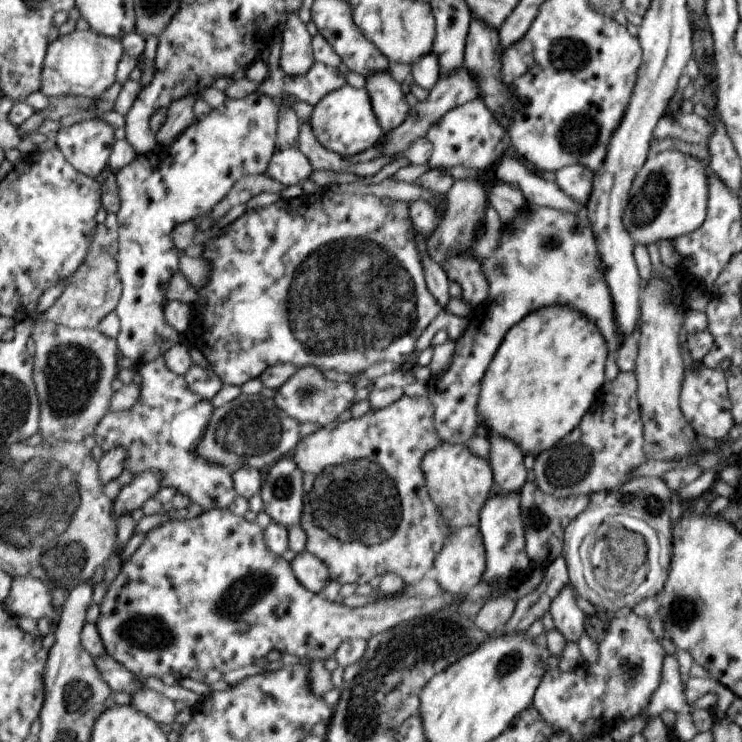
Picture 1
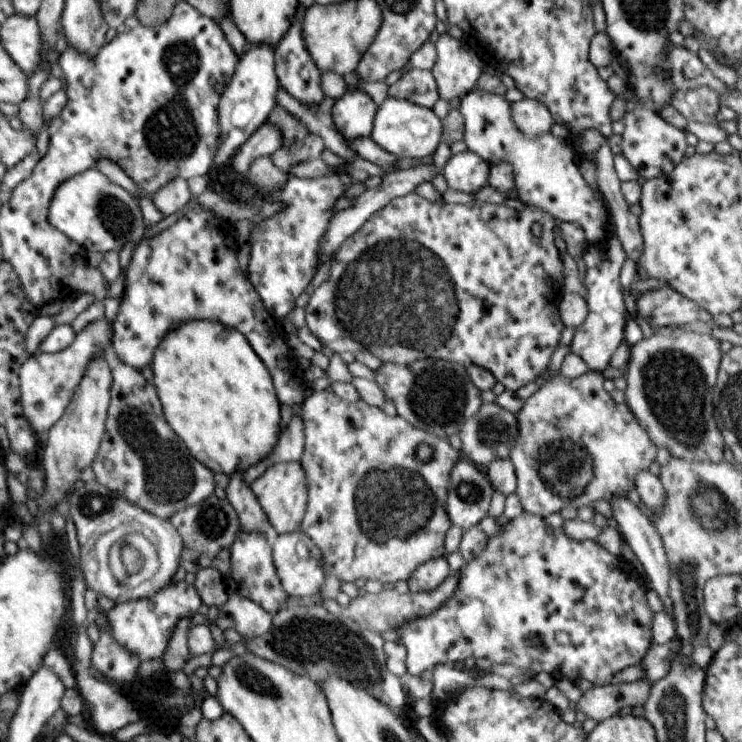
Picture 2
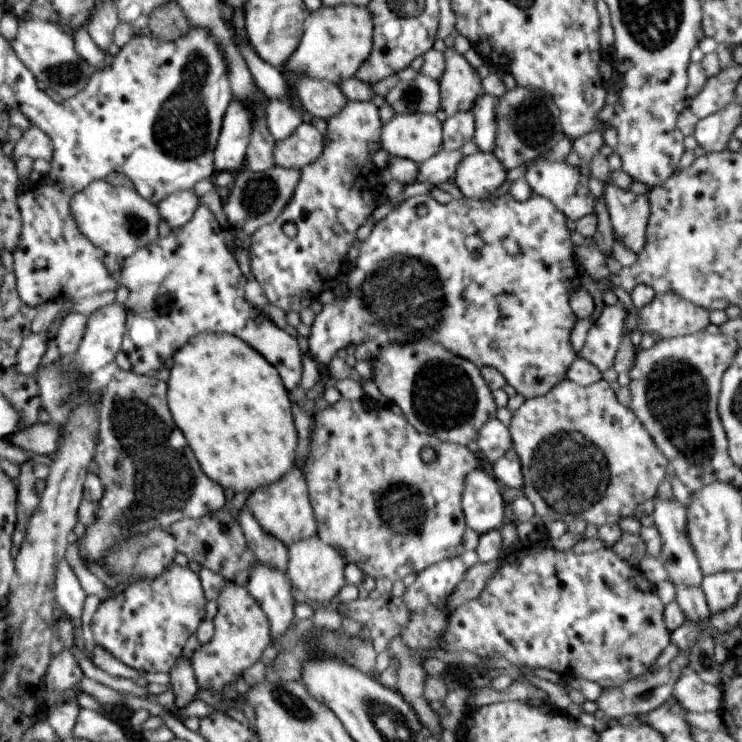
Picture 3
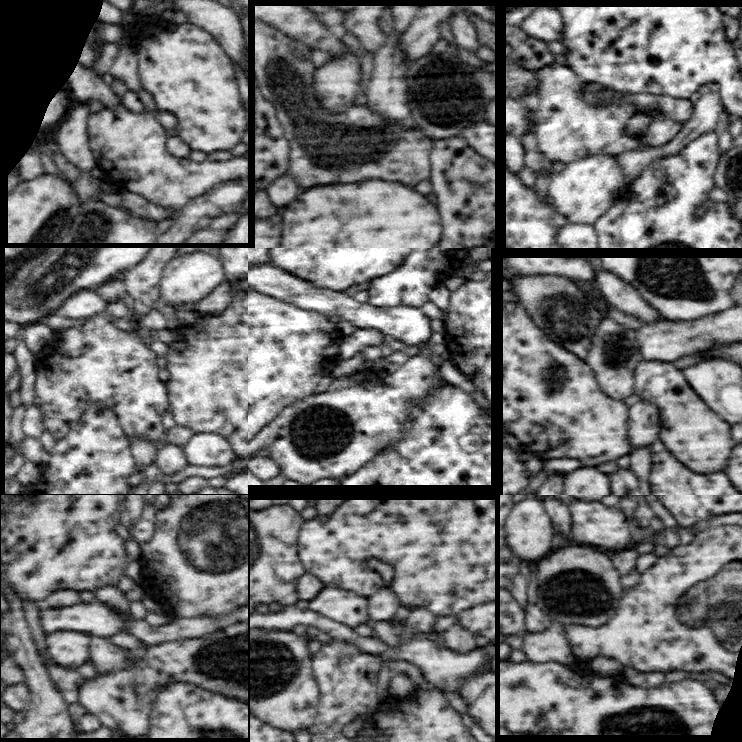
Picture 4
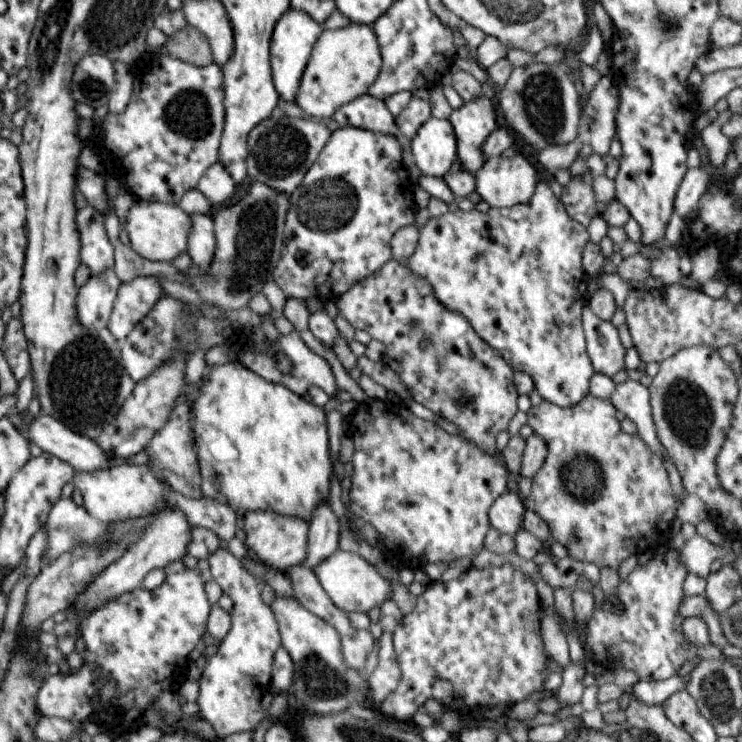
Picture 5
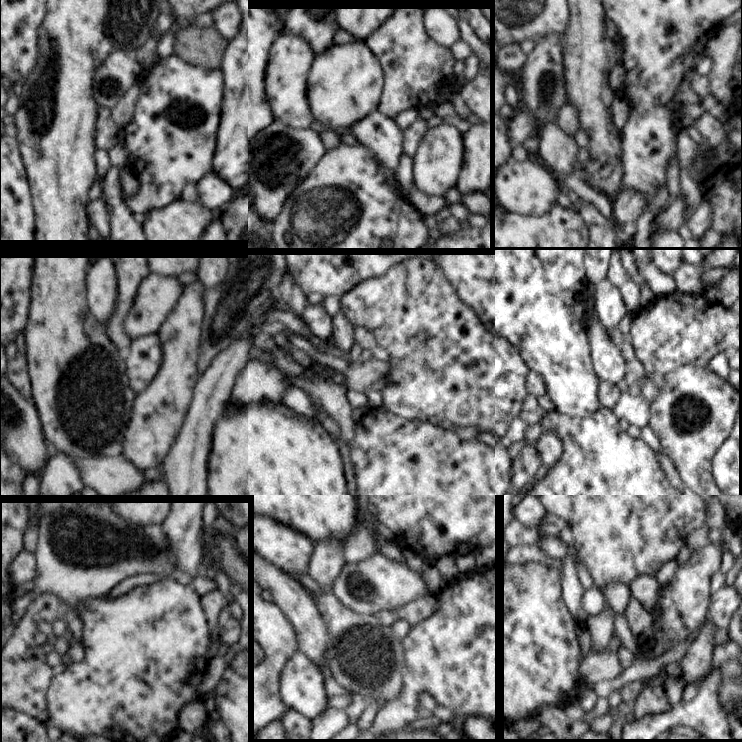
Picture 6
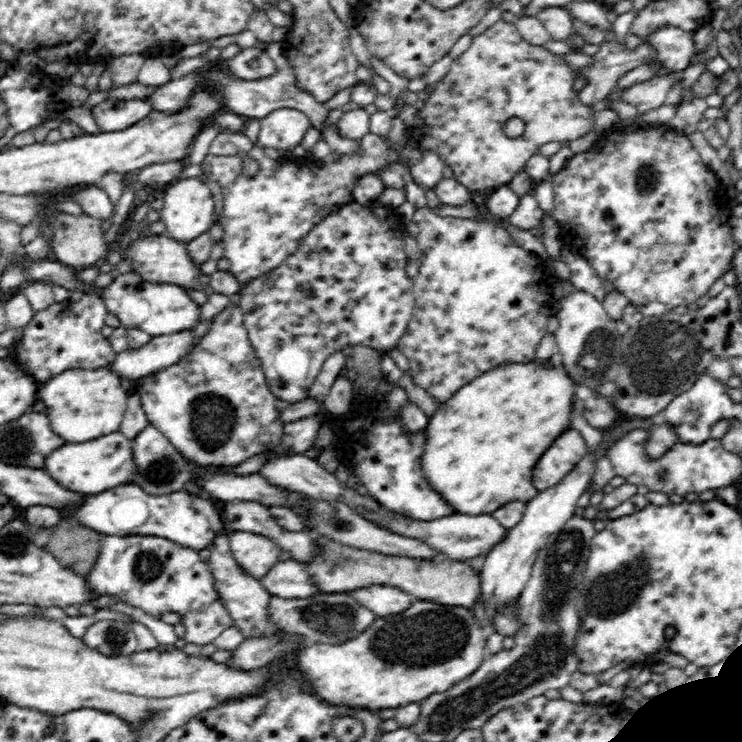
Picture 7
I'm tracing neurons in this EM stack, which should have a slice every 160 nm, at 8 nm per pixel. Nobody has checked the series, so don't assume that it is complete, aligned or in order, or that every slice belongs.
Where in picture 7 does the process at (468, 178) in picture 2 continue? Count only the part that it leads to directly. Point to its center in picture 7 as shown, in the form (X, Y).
(189, 207)

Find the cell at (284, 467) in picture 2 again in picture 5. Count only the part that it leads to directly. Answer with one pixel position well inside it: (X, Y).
(281, 541)

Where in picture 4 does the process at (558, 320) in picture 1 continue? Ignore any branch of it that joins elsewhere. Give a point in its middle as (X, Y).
(345, 244)

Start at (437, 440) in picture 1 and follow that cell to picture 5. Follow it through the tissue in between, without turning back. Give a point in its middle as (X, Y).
(428, 494)

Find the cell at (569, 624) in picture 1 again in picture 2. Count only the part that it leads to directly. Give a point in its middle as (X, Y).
(177, 655)

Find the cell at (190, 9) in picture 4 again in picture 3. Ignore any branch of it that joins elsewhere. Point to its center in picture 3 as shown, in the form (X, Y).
(64, 672)

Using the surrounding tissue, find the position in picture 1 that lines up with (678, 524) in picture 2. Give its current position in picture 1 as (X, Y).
(63, 524)

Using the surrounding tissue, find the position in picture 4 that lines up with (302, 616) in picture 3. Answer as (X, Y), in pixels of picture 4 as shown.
(161, 235)

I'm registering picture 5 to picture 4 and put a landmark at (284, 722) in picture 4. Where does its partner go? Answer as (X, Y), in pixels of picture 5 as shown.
(728, 365)

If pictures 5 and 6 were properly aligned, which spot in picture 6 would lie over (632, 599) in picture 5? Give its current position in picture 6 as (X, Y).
(641, 596)

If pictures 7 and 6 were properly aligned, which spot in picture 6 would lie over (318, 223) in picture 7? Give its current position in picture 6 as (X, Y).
(519, 330)

